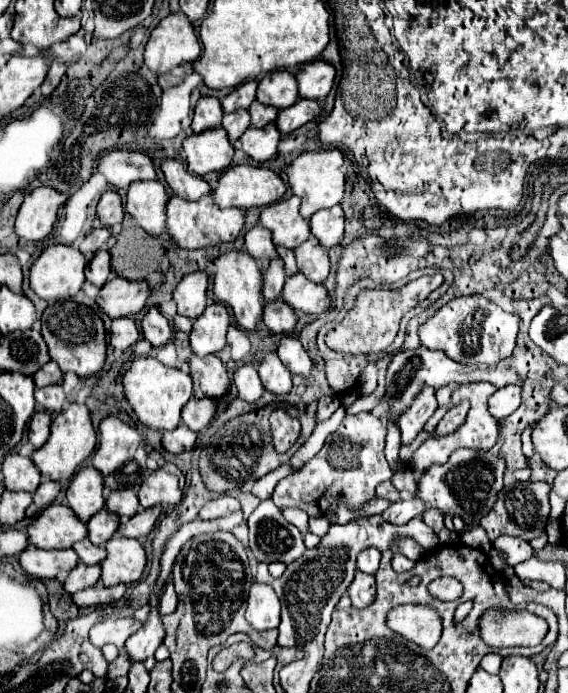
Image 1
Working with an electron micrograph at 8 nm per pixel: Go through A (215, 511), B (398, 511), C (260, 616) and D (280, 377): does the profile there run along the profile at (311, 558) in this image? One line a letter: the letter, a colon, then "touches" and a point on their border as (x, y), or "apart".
A: apart
B: touches (396, 524)
C: touches (279, 602)
D: apart

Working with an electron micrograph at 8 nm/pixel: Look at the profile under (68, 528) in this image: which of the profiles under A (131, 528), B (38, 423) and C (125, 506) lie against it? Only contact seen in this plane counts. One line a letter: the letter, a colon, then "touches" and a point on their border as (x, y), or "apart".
A: apart
B: apart
C: apart

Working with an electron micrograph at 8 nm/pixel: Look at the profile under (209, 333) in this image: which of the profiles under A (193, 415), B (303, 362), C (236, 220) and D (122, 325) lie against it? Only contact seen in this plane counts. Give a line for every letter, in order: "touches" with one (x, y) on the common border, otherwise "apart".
A: apart
B: apart
C: apart
D: apart

